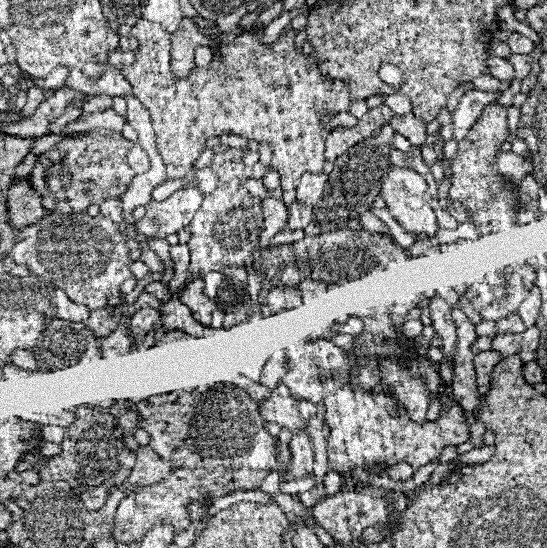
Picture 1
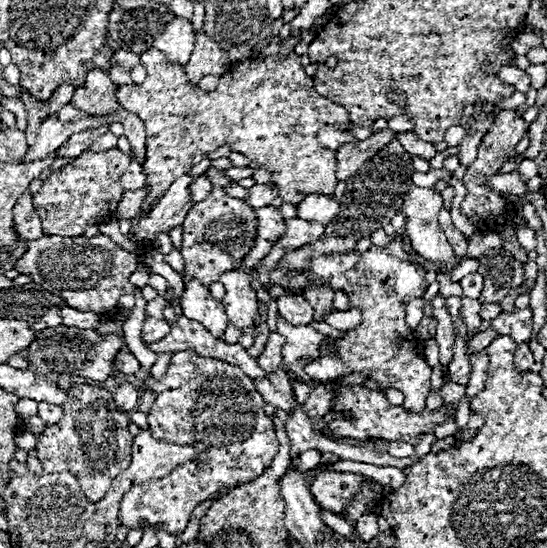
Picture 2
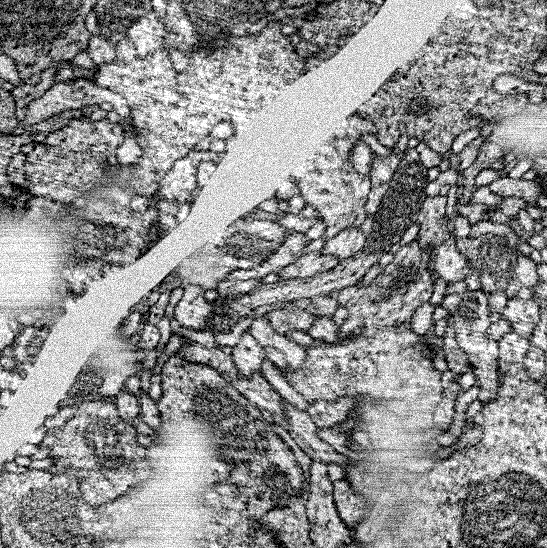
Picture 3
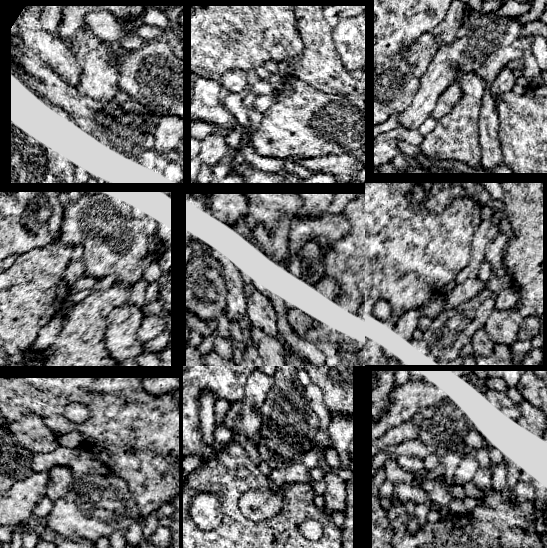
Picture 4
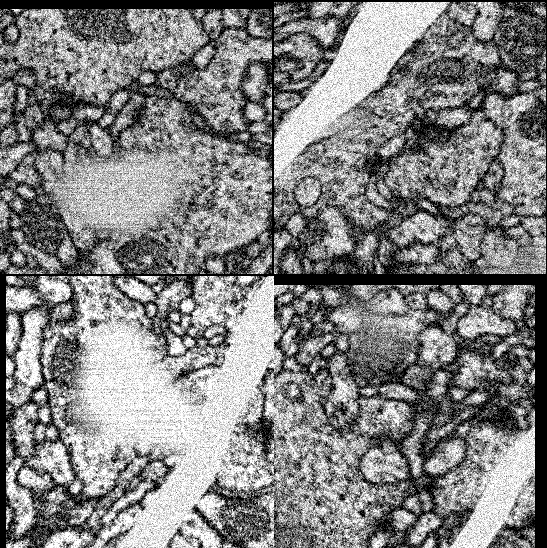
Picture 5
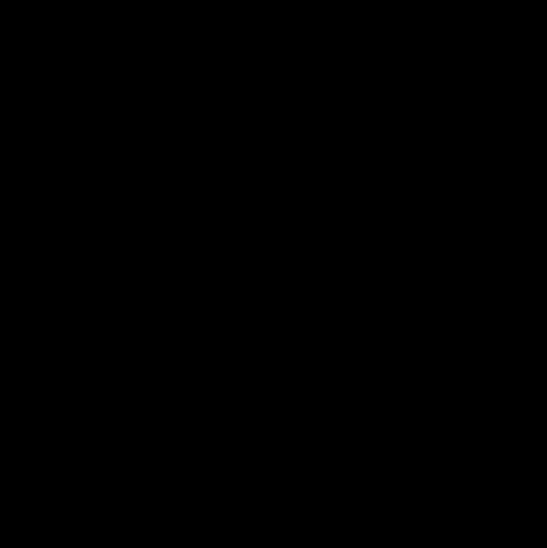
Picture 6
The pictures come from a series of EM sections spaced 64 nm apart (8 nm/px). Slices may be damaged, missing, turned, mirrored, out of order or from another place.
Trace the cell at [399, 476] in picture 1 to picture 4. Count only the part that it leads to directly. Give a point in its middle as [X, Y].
[495, 190]

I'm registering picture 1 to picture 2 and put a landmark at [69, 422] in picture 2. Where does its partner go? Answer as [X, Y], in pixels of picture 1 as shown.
[71, 439]

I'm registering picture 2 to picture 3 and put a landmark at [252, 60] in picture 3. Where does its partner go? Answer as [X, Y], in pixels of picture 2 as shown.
[272, 76]

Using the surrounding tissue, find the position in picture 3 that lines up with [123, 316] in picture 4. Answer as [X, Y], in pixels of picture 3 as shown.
[177, 181]

